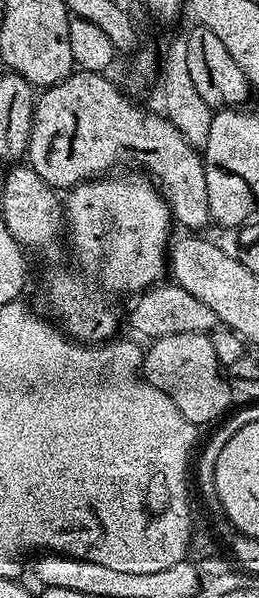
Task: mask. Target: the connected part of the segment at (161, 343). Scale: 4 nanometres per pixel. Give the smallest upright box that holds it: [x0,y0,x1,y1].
[141,332,231,428]

